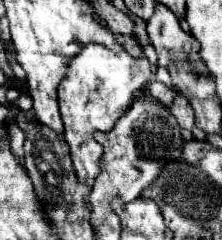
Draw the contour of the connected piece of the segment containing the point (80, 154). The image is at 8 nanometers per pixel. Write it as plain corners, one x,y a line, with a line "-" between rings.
89,44
85,46
69,64
67,78
59,84
59,110
65,124
65,140
71,150
71,160
75,174
81,184
93,186
95,178
101,174
101,154
103,148
95,140
95,132
109,132
115,122
129,110
133,94
143,90
151,78
151,64
147,58
133,58
127,52
113,54
105,46

